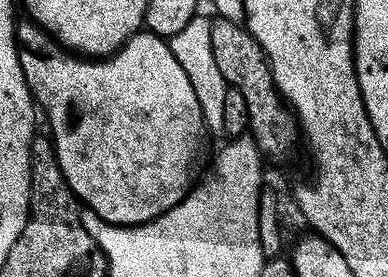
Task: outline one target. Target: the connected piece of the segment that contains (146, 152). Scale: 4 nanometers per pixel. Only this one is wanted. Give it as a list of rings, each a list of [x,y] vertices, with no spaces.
[[[24,22],[17,23],[19,65],[23,69],[23,77],[27,81],[29,92],[33,94],[36,106],[40,110],[42,107],[46,117],[49,118],[47,131],[57,150],[59,169],[63,169],[63,177],[78,200],[84,206],[86,203],[98,215],[96,217],[98,220],[116,223],[122,227],[132,227],[139,223],[150,223],[155,217],[159,217],[164,211],[171,209],[180,199],[184,199],[195,183],[193,174],[196,173],[197,166],[201,163],[201,154],[205,151],[207,128],[203,113],[199,109],[199,97],[195,97],[195,89],[191,89],[191,77],[187,77],[187,73],[183,73],[183,65],[179,65],[179,61],[175,61],[175,53],[171,53],[168,42],[152,30],[142,29],[111,55],[82,57],[80,54],[70,53],[48,31],[37,26],[36,23]]]

